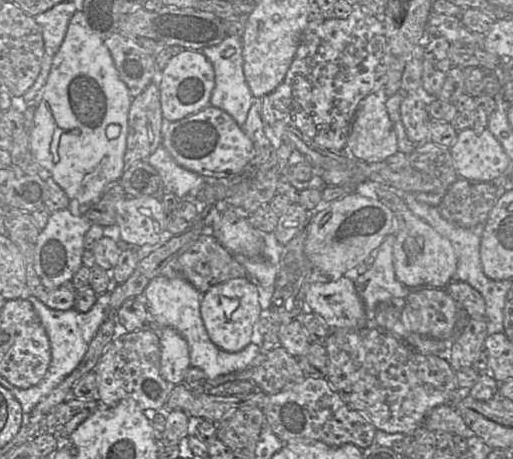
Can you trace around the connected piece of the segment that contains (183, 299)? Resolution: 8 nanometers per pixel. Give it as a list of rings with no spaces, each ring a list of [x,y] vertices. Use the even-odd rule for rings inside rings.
[[[159,275],[153,279],[143,293],[150,325],[175,329],[187,342],[190,366],[202,370],[209,378],[246,369],[259,354],[259,346],[251,341],[244,349],[230,353],[217,347],[209,338],[201,316],[202,294],[182,277]]]

